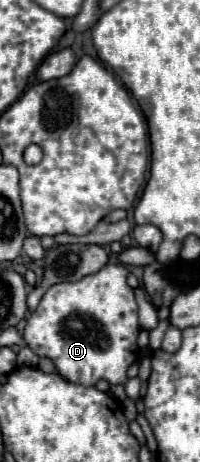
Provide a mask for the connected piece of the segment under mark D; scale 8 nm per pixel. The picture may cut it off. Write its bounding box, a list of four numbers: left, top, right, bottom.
[23,263,139,385]

